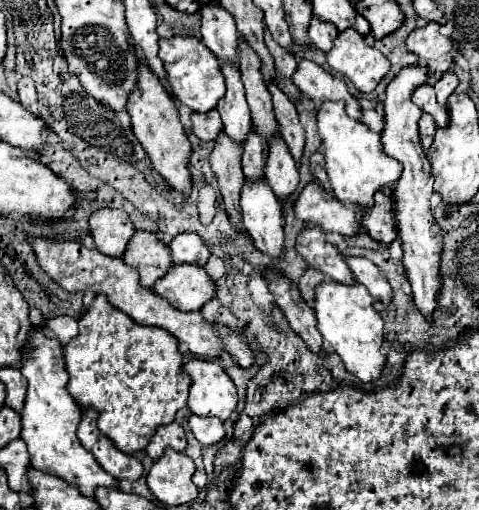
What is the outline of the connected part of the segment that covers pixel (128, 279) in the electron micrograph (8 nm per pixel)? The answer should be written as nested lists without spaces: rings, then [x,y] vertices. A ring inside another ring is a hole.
[[[30,239],[34,253],[38,257],[40,267],[66,291],[94,291],[104,293],[108,301],[130,315],[140,325],[156,325],[172,333],[180,343],[190,345],[190,353],[196,357],[210,357],[218,359],[224,353],[234,357],[236,363],[242,369],[250,369],[254,365],[254,353],[246,339],[238,333],[234,333],[226,325],[208,323],[200,311],[184,313],[176,307],[172,307],[164,297],[156,295],[154,291],[146,291],[140,285],[139,275],[136,269],[130,269],[122,259],[104,257],[98,249],[86,249],[82,243],[76,241],[52,241],[52,239]]]

